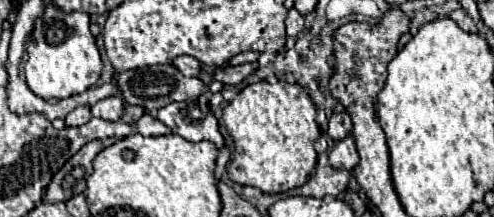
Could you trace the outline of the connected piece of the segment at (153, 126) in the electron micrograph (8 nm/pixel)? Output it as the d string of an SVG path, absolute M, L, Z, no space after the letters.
M144 114L140 120L134 122L136 130L142 136L162 136L162 134L170 134L170 130L166 130L166 126L162 126L162 122L158 122L156 118L152 118L150 114Z

